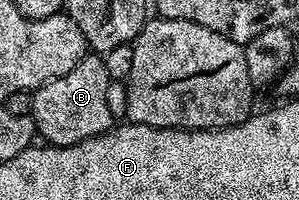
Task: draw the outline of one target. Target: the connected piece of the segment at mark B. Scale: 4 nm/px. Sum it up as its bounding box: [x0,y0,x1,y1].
[32,54,114,148]

